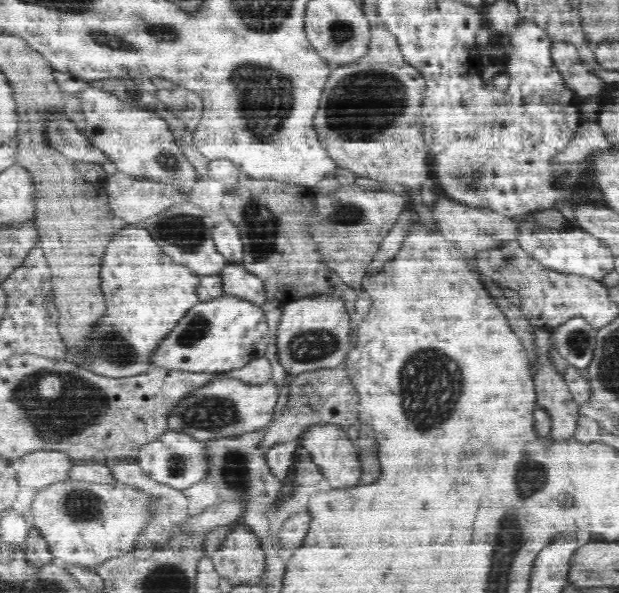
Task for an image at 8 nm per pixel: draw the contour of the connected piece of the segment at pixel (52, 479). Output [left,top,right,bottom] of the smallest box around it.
[17,450,71,491]

